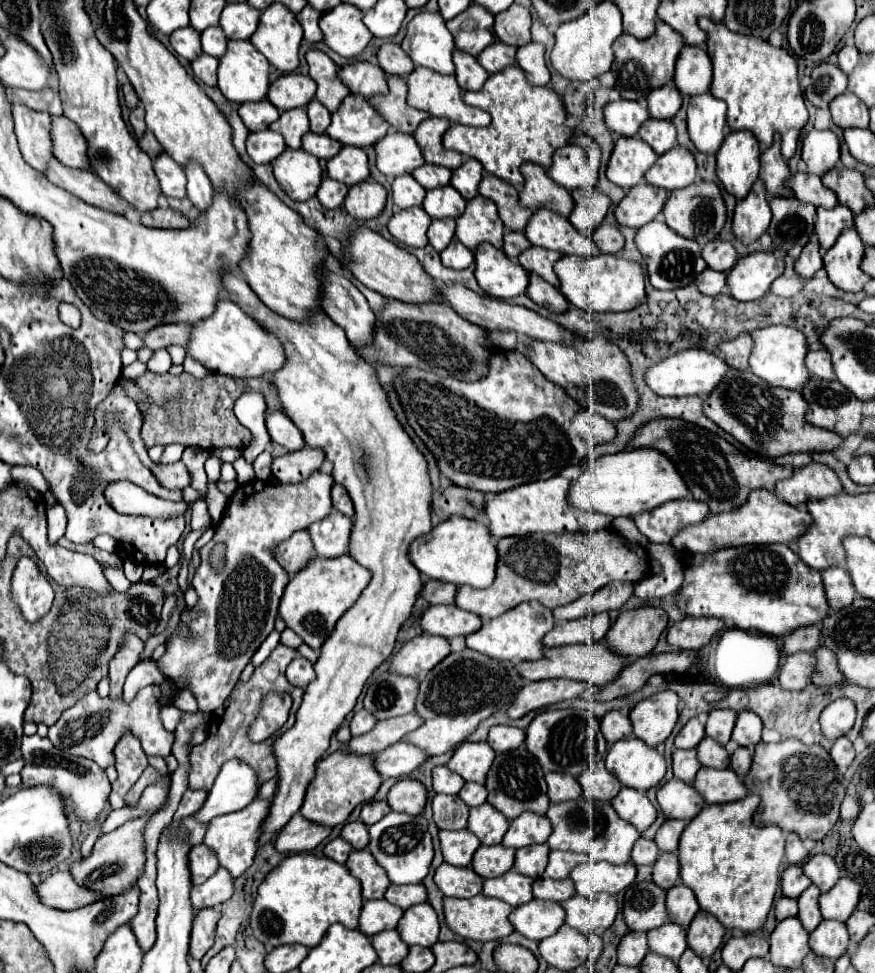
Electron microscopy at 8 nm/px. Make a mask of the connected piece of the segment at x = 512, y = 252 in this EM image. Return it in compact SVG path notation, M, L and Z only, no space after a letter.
M505 231L505 245L503 245L503 251L505 255L511 259L511 261L517 261L517 257L529 249L531 243L529 239L523 235L523 233L517 233L517 231Z

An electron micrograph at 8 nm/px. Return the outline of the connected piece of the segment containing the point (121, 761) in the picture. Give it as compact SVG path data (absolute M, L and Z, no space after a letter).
M123 733L123 737L117 741L115 751L113 751L115 759L117 759L117 781L113 783L111 795L109 795L109 807L111 809L121 809L125 807L125 795L127 791L135 785L135 781L141 777L141 773L147 767L147 757L141 751L141 745L135 741L133 733Z

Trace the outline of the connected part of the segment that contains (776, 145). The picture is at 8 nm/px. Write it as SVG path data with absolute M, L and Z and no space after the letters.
M775 135L775 141L761 155L761 173L759 179L765 183L765 189L771 197L791 197L793 191L785 185L791 171L787 161L781 155L781 137Z

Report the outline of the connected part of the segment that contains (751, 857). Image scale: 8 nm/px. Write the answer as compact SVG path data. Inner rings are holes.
M751 793L733 803L705 805L701 813L685 827L677 851L681 863L681 881L695 893L701 909L711 913L727 929L741 929L745 933L761 929L767 913L773 907L775 891L779 887L779 867L785 851L785 833L779 827L753 825L753 813L757 811L759 803L761 797Z

